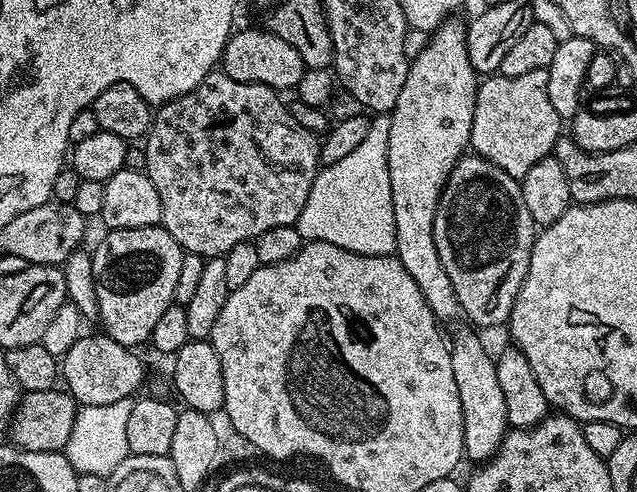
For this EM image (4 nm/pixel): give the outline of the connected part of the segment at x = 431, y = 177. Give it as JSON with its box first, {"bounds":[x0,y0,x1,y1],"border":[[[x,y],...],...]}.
{"bounds":[388,16,479,320],"border":[[[451,16],[429,35],[429,42],[412,58],[408,80],[396,108],[390,111],[388,128],[388,180],[392,184],[392,212],[396,220],[394,254],[408,276],[416,280],[435,318],[445,320],[456,314],[452,280],[440,264],[434,243],[436,208],[454,163],[470,145],[470,115],[476,104],[479,75],[470,69],[464,22]]]}

